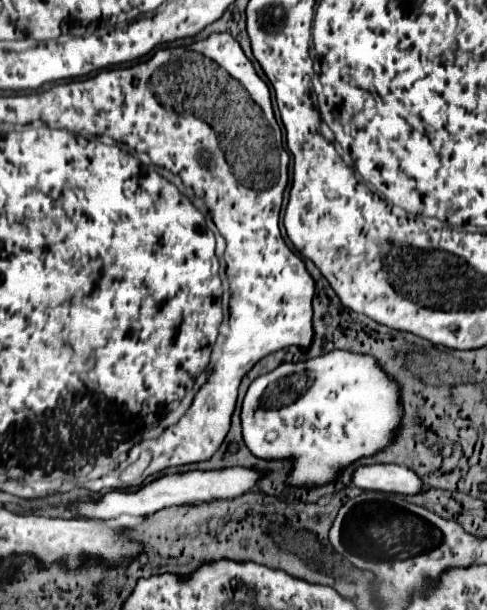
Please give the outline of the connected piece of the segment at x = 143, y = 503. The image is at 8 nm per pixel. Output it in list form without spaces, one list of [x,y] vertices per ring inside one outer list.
[[[233,467],[233,471],[225,473],[209,473],[201,475],[199,471],[189,471],[189,473],[175,473],[175,475],[165,475],[145,487],[141,487],[135,493],[127,491],[109,491],[107,495],[101,497],[101,501],[93,503],[91,499],[79,501],[75,505],[75,511],[79,515],[85,515],[87,519],[117,519],[119,515],[151,515],[159,509],[171,507],[171,505],[185,505],[185,503],[205,503],[213,499],[233,499],[239,497],[247,491],[251,491],[259,479],[259,471],[255,469],[243,469],[243,467]]]

